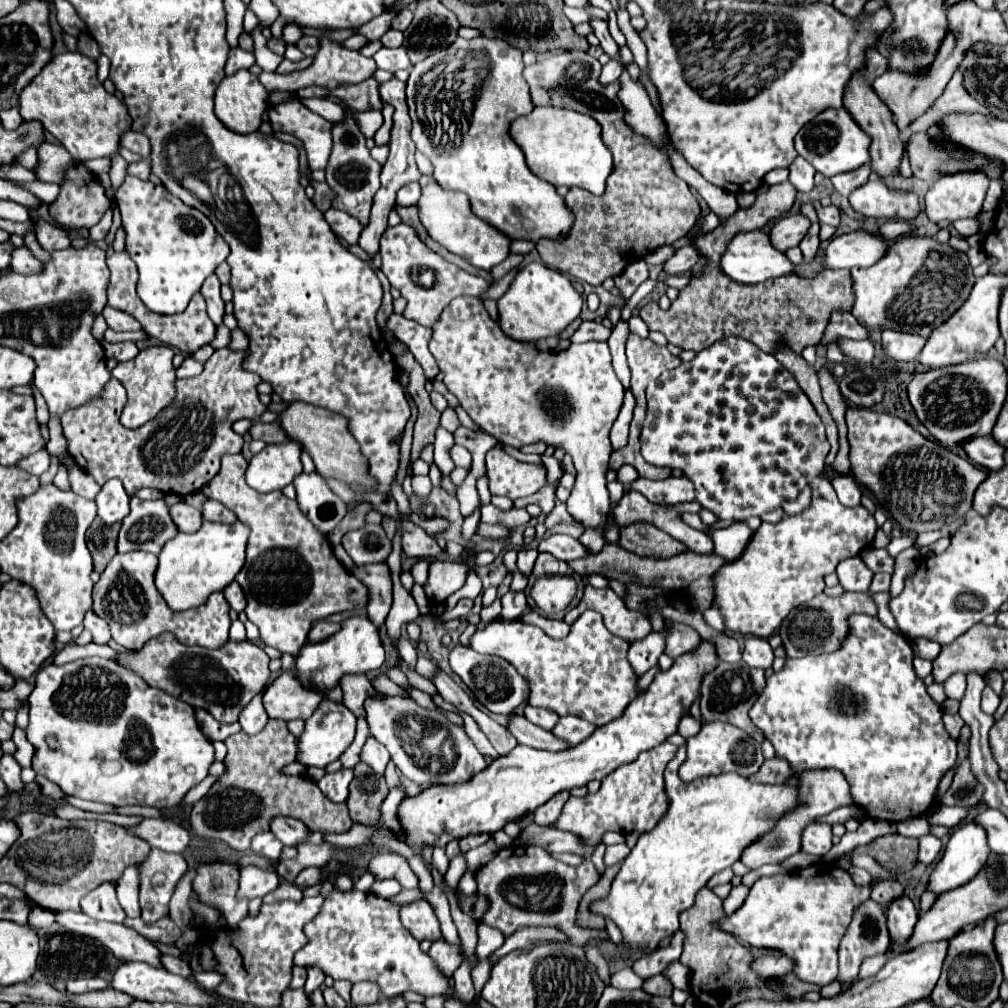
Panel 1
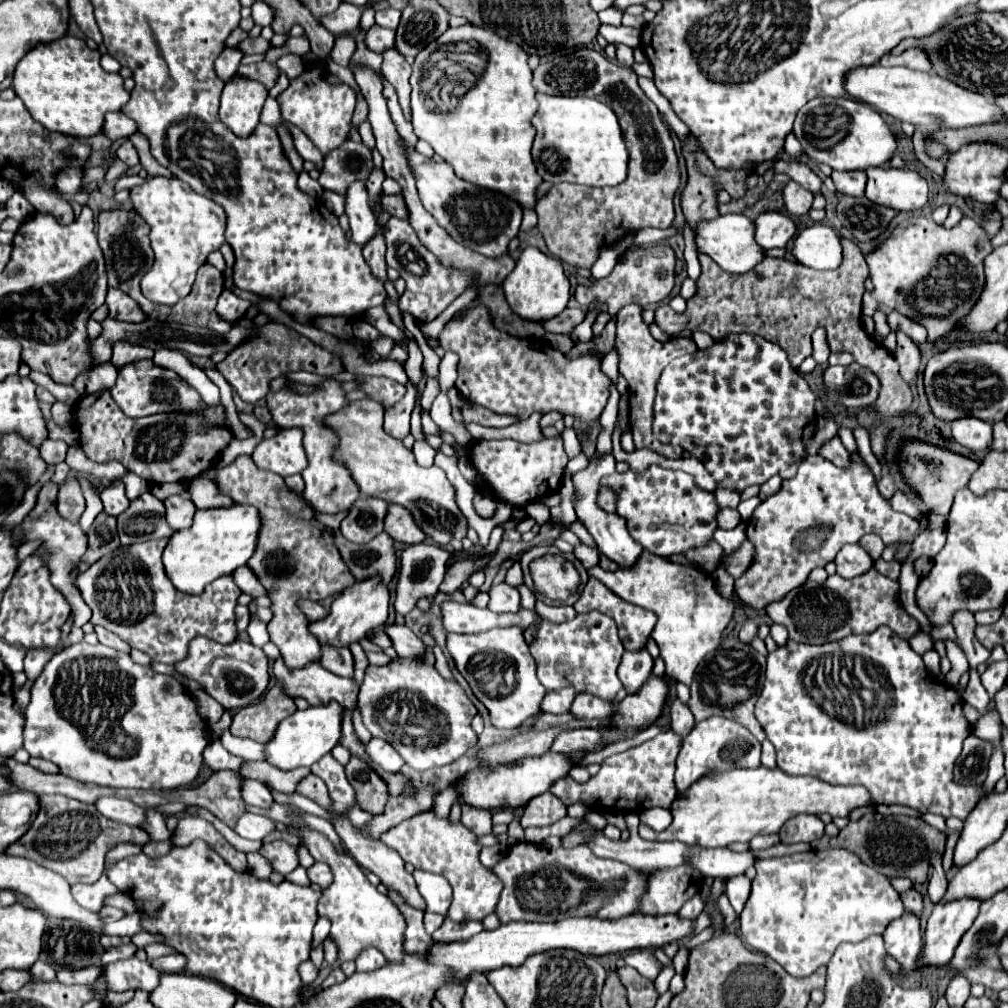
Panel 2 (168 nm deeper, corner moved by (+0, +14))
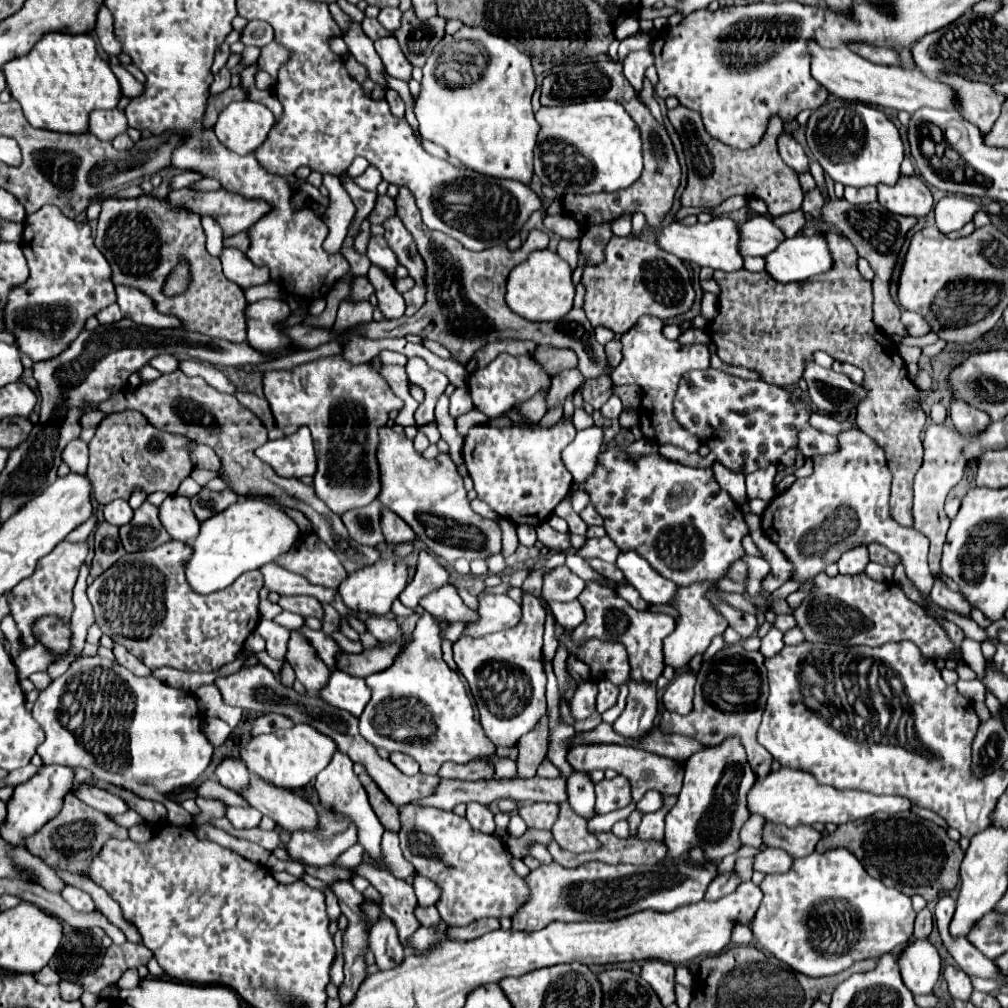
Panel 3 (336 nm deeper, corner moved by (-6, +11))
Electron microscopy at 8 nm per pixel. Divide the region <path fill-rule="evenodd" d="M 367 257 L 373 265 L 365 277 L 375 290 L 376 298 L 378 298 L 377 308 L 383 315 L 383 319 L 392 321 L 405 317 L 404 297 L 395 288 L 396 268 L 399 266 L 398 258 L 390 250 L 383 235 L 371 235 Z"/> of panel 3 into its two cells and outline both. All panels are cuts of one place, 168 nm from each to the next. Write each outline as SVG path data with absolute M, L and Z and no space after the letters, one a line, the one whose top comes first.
M371 235L367 247L367 257L373 266L384 271L391 283L396 283L396 268L399 266L398 258L390 250L383 235Z
M375 266L370 267L368 275L365 276L372 284L376 298L378 298L377 308L383 315L385 321L392 321L405 317L405 306L403 295L395 288L395 283L387 279L384 271Z

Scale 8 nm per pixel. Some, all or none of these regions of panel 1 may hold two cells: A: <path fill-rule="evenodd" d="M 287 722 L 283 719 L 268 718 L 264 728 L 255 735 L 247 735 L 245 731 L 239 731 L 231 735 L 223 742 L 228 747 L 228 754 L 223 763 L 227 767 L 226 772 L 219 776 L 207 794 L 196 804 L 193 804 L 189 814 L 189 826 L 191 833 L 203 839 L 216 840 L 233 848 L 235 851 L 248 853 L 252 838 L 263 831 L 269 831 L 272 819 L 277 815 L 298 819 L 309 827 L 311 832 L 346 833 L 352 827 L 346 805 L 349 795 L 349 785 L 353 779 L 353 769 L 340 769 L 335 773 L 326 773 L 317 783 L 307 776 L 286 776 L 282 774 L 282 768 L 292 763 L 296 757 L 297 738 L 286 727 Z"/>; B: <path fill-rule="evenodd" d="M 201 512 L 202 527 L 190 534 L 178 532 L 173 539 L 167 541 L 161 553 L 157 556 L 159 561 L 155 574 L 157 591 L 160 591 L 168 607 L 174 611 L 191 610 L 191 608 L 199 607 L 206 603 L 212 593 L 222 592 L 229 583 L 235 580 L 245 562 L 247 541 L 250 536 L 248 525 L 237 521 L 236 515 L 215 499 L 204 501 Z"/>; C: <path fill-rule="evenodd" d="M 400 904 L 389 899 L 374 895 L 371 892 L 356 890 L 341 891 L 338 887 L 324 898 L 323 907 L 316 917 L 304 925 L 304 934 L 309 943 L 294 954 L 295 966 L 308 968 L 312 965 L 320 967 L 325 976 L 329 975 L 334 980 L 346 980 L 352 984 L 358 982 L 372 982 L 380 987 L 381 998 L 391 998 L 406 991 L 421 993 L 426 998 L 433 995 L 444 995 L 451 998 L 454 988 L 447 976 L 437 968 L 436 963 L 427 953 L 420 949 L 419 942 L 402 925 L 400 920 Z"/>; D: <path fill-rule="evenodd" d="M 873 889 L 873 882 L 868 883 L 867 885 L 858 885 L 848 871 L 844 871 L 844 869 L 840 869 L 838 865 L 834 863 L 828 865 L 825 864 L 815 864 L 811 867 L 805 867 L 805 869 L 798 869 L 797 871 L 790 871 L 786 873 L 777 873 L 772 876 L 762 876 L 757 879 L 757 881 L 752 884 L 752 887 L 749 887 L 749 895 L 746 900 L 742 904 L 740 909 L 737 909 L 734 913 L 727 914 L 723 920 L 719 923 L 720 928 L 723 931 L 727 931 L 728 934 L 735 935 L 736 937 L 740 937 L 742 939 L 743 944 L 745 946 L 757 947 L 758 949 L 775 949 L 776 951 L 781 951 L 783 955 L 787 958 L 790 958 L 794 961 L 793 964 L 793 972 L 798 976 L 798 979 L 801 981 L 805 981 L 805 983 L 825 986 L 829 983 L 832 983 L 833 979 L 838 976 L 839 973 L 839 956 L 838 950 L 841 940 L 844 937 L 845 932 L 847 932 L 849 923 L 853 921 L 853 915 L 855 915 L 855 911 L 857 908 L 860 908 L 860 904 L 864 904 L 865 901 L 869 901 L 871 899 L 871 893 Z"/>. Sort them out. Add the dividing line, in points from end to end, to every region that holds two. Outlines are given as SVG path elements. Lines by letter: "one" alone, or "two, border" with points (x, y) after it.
A: two, border (317, 783), (316, 785), (319, 790), (331, 800), (344, 802)
B: two, border (203, 520), (226, 523), (236, 520)
C: one
D: one

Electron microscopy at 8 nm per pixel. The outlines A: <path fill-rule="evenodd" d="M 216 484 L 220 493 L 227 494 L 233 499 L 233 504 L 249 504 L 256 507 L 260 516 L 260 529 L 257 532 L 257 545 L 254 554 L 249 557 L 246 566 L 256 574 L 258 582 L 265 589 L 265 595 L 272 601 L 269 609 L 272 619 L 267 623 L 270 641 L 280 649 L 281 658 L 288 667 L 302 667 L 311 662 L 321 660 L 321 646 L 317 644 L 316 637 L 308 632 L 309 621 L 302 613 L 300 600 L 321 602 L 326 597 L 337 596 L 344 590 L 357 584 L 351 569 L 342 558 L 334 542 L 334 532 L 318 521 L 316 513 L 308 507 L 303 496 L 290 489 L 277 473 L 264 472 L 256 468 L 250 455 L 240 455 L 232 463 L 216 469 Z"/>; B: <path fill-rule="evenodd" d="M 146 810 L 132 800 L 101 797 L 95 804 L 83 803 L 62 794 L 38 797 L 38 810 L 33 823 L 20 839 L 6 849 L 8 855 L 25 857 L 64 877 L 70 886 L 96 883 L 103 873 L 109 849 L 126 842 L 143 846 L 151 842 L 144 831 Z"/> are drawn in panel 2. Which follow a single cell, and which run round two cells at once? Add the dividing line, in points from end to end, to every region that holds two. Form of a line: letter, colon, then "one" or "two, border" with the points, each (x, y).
A: one
B: two, border (95, 804), (95, 808), (109, 819), (142, 828)

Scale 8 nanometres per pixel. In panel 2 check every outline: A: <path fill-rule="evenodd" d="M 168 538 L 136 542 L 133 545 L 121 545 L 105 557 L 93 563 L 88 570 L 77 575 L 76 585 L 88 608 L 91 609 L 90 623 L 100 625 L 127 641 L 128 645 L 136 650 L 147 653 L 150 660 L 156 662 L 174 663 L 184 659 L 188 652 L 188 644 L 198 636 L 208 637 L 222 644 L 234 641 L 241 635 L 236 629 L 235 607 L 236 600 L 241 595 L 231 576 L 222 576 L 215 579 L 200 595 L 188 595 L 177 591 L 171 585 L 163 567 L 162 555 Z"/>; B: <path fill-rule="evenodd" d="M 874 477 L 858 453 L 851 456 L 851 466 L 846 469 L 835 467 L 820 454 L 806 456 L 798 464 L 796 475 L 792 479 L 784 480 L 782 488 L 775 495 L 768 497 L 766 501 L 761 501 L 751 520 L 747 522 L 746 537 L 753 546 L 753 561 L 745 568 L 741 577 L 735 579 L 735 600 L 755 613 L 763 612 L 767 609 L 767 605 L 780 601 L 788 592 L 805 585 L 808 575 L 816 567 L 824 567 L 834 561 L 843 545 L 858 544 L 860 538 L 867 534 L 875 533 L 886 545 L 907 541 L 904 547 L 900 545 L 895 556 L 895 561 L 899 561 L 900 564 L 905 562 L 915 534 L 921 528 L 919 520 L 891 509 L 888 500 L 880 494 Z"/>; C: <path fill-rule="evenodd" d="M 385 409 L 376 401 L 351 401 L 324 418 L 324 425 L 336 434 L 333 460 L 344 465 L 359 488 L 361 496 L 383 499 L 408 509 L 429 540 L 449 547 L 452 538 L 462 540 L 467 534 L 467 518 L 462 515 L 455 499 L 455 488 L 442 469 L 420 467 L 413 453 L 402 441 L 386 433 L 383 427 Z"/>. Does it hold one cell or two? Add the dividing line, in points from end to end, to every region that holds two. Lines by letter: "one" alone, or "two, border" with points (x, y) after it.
A: one
B: one
C: one

